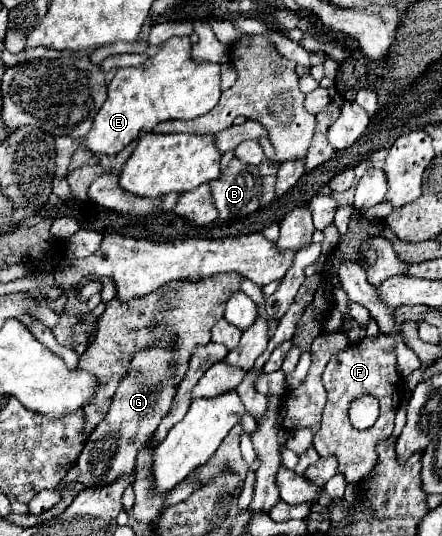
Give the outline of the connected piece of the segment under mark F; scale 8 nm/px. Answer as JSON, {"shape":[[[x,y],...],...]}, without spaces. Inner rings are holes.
{"shape":[[[376,334],[372,338],[362,338],[360,342],[354,342],[348,350],[336,354],[324,374],[324,388],[328,392],[326,408],[320,420],[320,426],[314,430],[314,442],[312,446],[320,456],[336,456],[340,464],[340,472],[346,476],[346,482],[356,484],[362,476],[366,476],[374,462],[376,452],[374,446],[378,440],[386,438],[394,430],[394,414],[396,408],[402,404],[404,396],[404,380],[400,378],[396,370],[396,354],[394,354],[394,340],[386,334]],[[372,394],[380,402],[380,416],[376,424],[368,430],[356,430],[348,428],[348,406],[356,396]]]}

